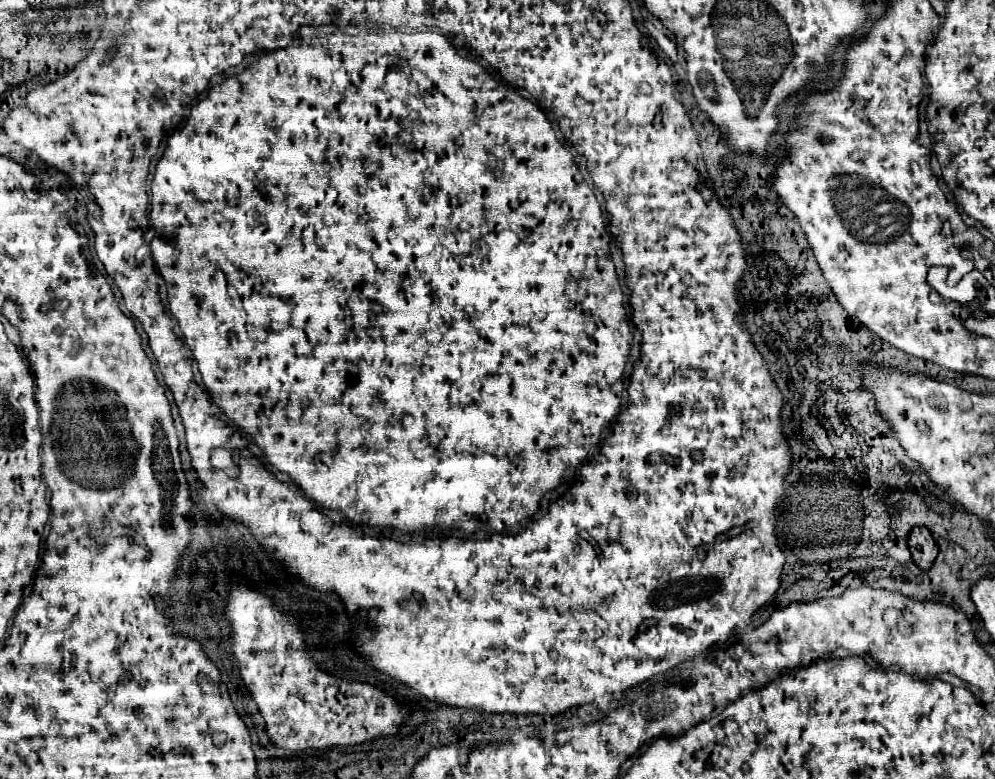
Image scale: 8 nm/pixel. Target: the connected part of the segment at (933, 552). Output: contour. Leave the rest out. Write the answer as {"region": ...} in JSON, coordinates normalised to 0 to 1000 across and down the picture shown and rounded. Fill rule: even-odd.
{"region":[[[919,677],[913,687],[913,705],[917,710],[919,723],[925,730],[935,730],[941,712],[943,712],[943,700],[937,684],[931,677]]]}

